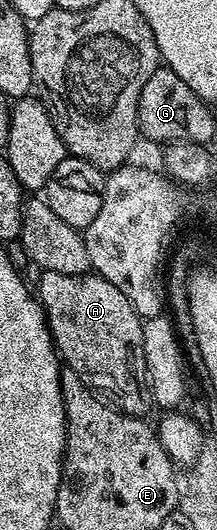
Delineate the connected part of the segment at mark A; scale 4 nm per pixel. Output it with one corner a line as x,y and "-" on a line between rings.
43,271
40,276
37,302
47,316
51,340
66,370
77,373
86,387
116,411
146,416
155,398
145,365
144,320
133,309
129,297
94,273
70,275

